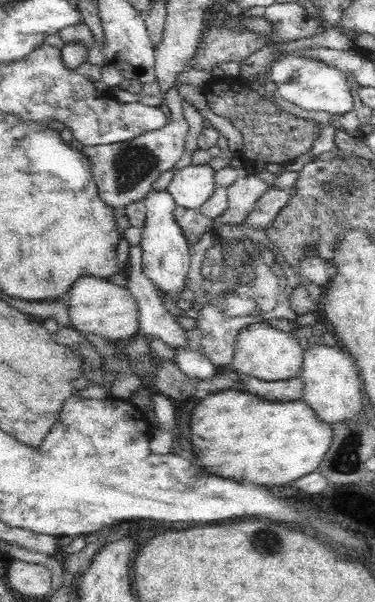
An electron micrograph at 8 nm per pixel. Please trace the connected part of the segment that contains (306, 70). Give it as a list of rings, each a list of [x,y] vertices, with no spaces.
[[[286,52],[286,55],[282,54],[268,66],[268,81],[276,83],[276,94],[301,109],[328,112],[334,117],[354,110],[352,92],[344,74],[329,64],[305,58],[300,52],[294,52],[294,55]]]

